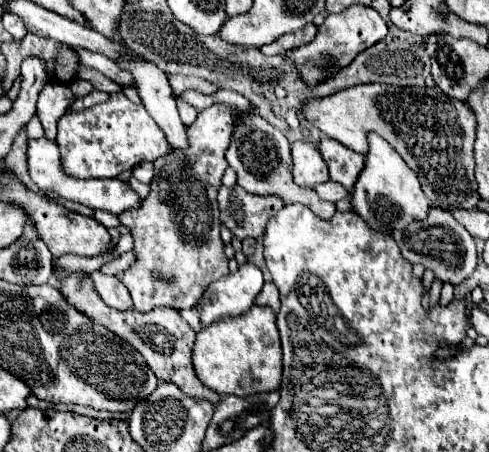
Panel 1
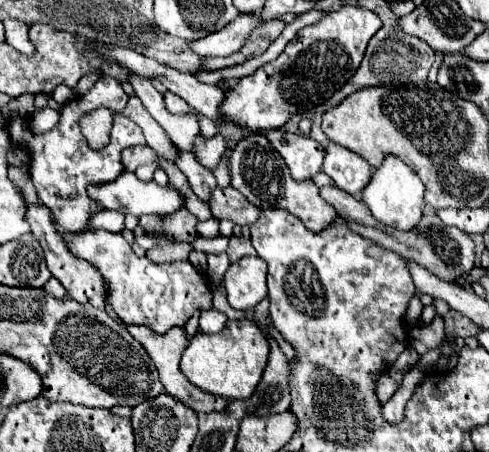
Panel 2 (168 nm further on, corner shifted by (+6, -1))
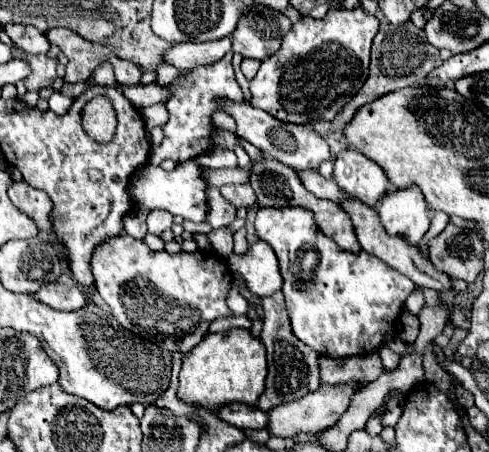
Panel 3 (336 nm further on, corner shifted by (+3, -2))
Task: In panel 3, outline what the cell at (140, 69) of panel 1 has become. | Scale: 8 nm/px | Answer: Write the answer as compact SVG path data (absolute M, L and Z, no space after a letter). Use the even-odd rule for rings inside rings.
M211 186L209 188L209 216L207 216L207 222L213 228L225 228L235 220L235 212L237 212L237 208L221 196L219 188Z

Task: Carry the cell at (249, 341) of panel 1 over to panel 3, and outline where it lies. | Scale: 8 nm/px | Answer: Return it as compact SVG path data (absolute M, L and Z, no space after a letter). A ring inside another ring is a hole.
M229 328L205 336L205 340L193 348L193 352L185 354L179 372L177 398L185 404L201 406L213 414L231 402L245 402L255 406L265 390L265 376L267 360L263 342L245 328Z

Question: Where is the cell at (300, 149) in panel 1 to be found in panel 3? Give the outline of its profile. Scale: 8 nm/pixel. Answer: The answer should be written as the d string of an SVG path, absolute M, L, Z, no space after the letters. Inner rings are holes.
M245 102L233 104L233 108L225 108L225 112L235 118L239 138L249 140L259 150L263 150L267 156L283 162L285 166L289 166L293 170L297 170L297 168L319 168L319 164L331 156L327 142L311 126L281 122L281 120L273 118L271 114L259 110L259 108L251 108Z

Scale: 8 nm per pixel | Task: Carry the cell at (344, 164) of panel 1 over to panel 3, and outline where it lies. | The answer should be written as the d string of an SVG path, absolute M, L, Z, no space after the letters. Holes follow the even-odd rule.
M353 148L335 156L333 178L341 190L367 206L375 206L389 192L389 178L383 168Z

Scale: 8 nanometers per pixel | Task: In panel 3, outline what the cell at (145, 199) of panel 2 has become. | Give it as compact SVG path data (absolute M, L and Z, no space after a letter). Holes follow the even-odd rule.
M187 160L185 164L177 164L171 172L165 172L157 164L147 164L141 168L131 182L133 202L137 206L145 206L147 210L163 208L169 210L173 216L183 216L191 222L203 222L207 216L207 188L209 184L203 178L203 172L207 168L199 166L195 160Z

